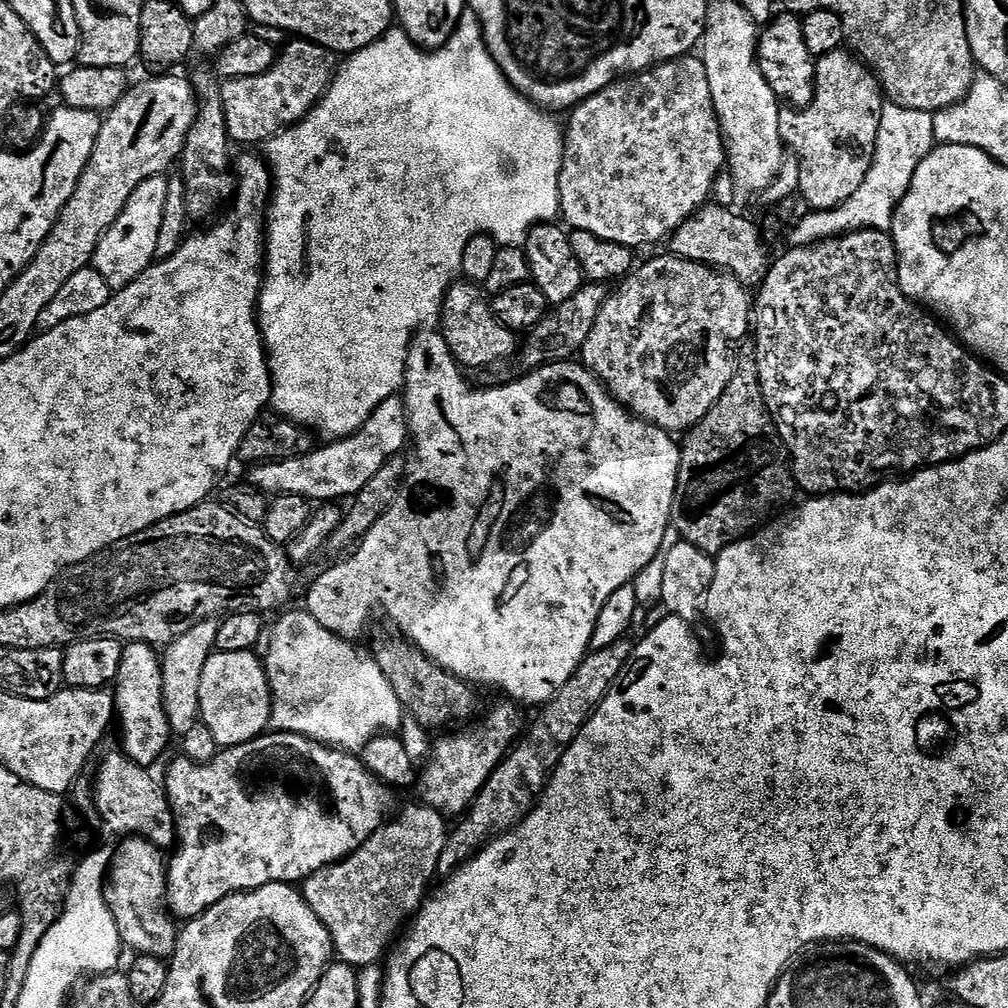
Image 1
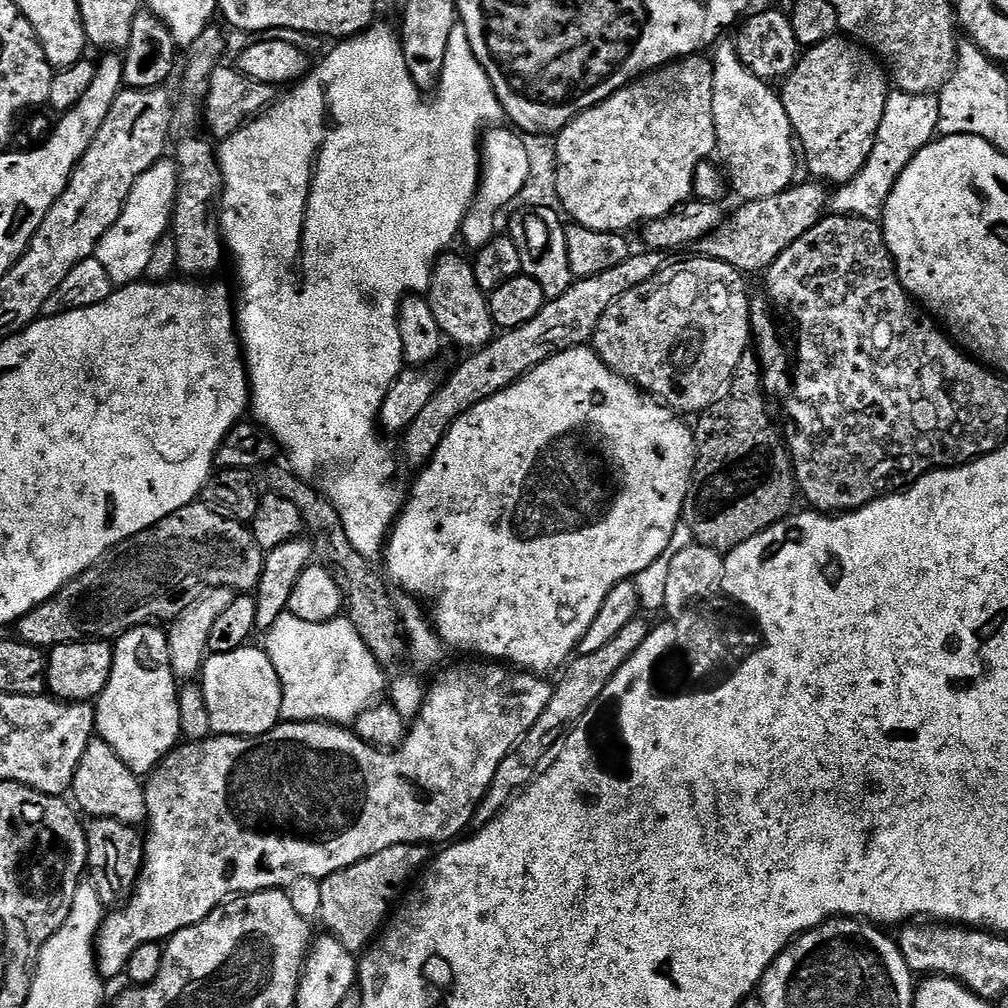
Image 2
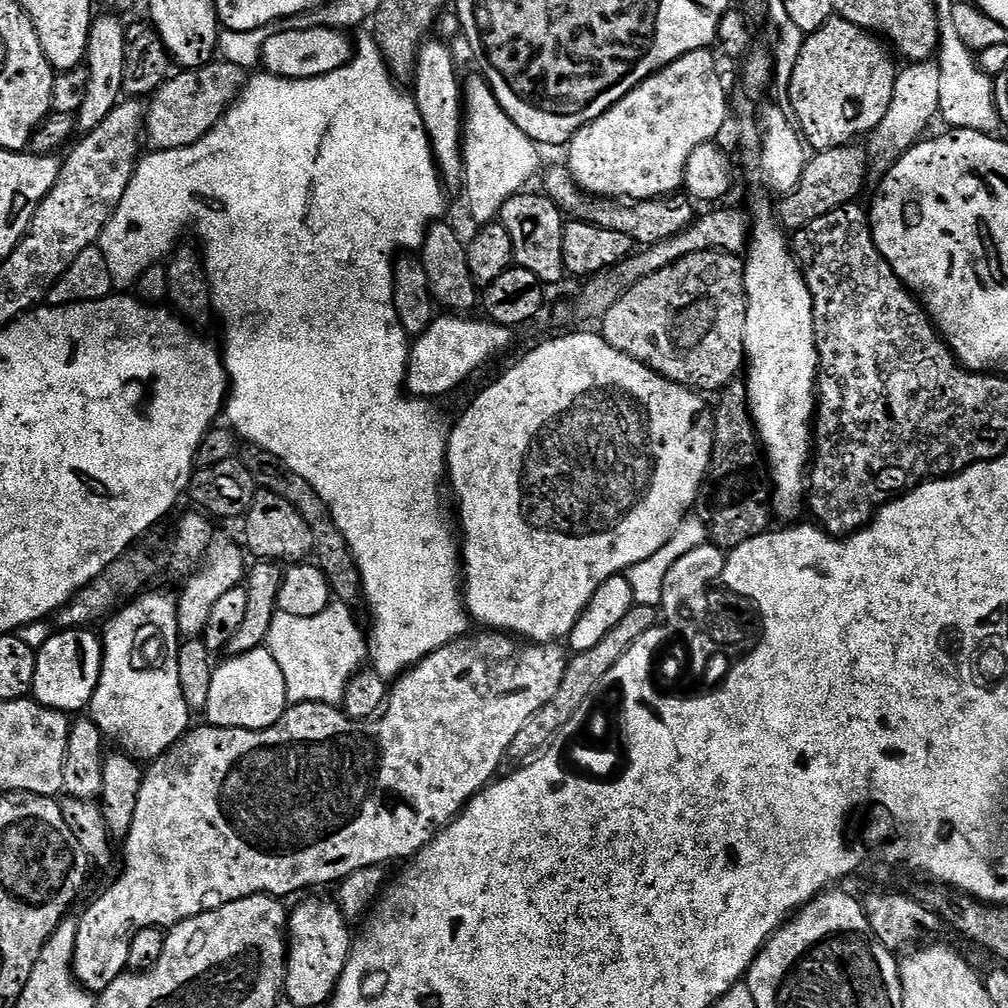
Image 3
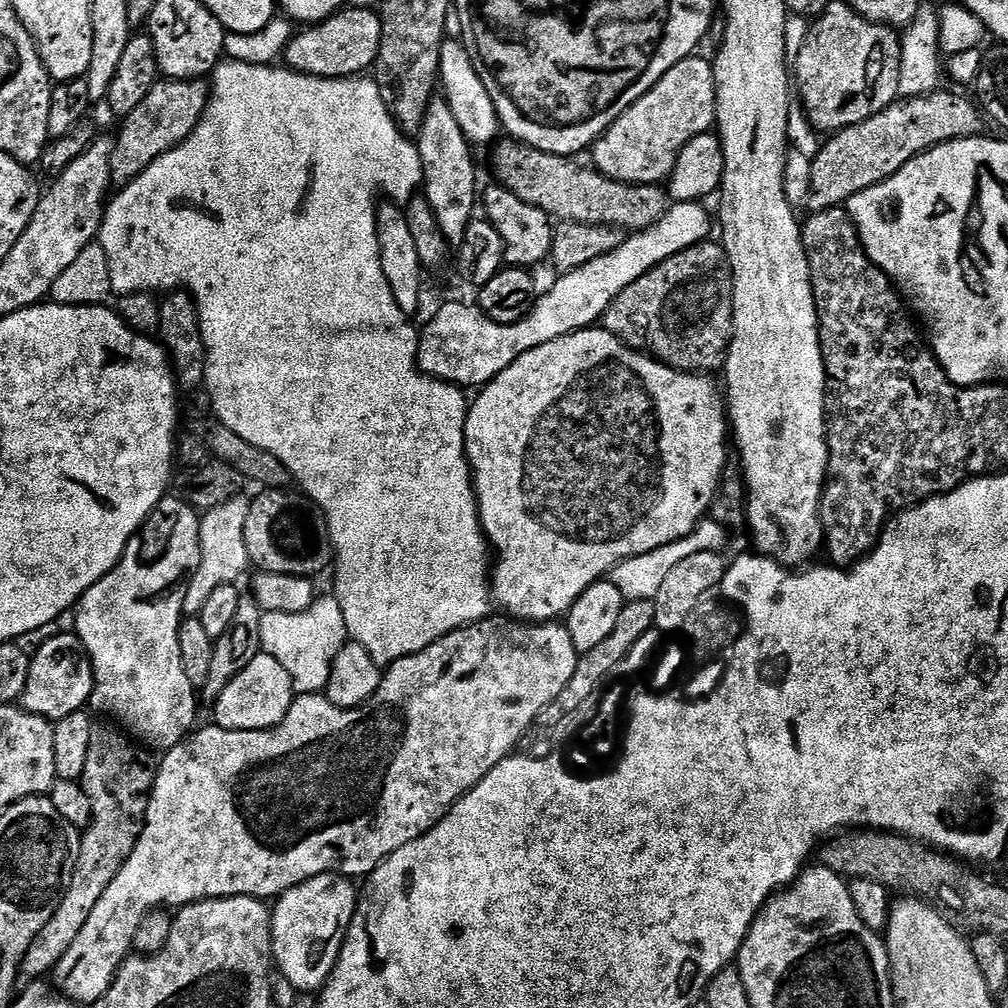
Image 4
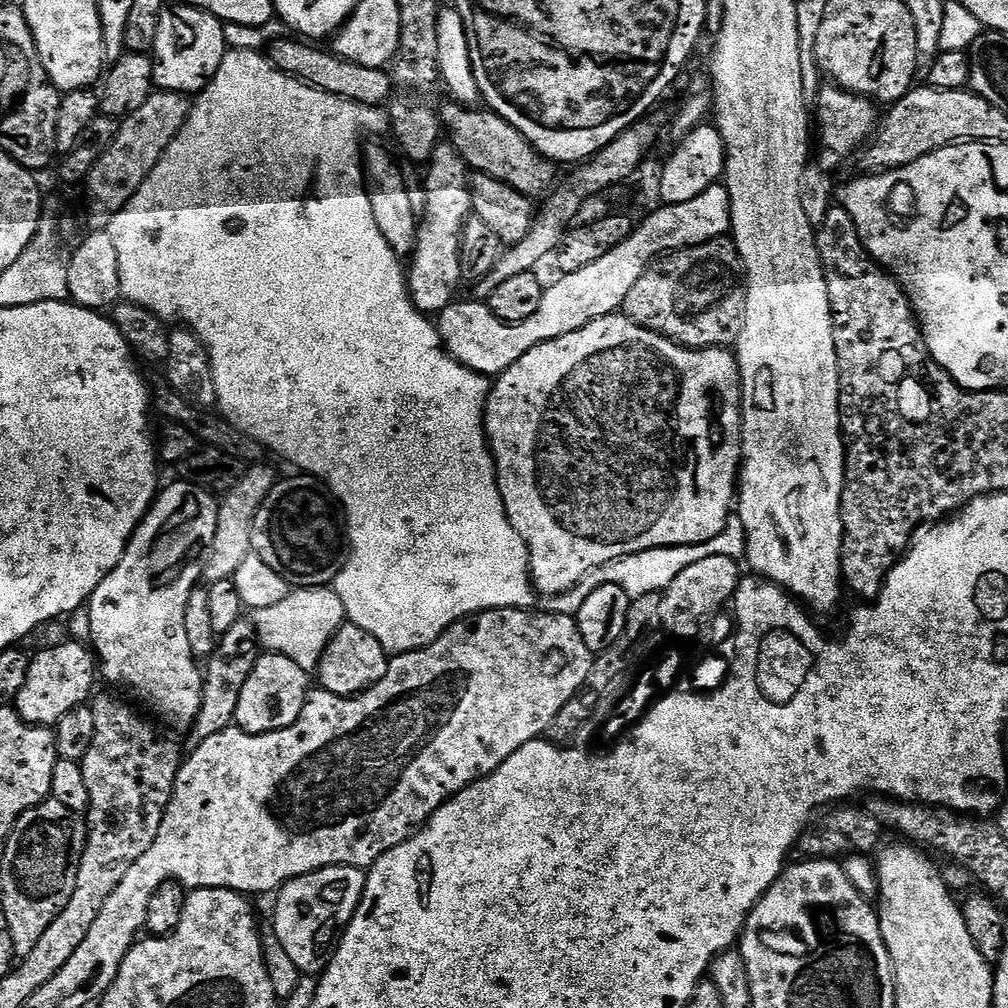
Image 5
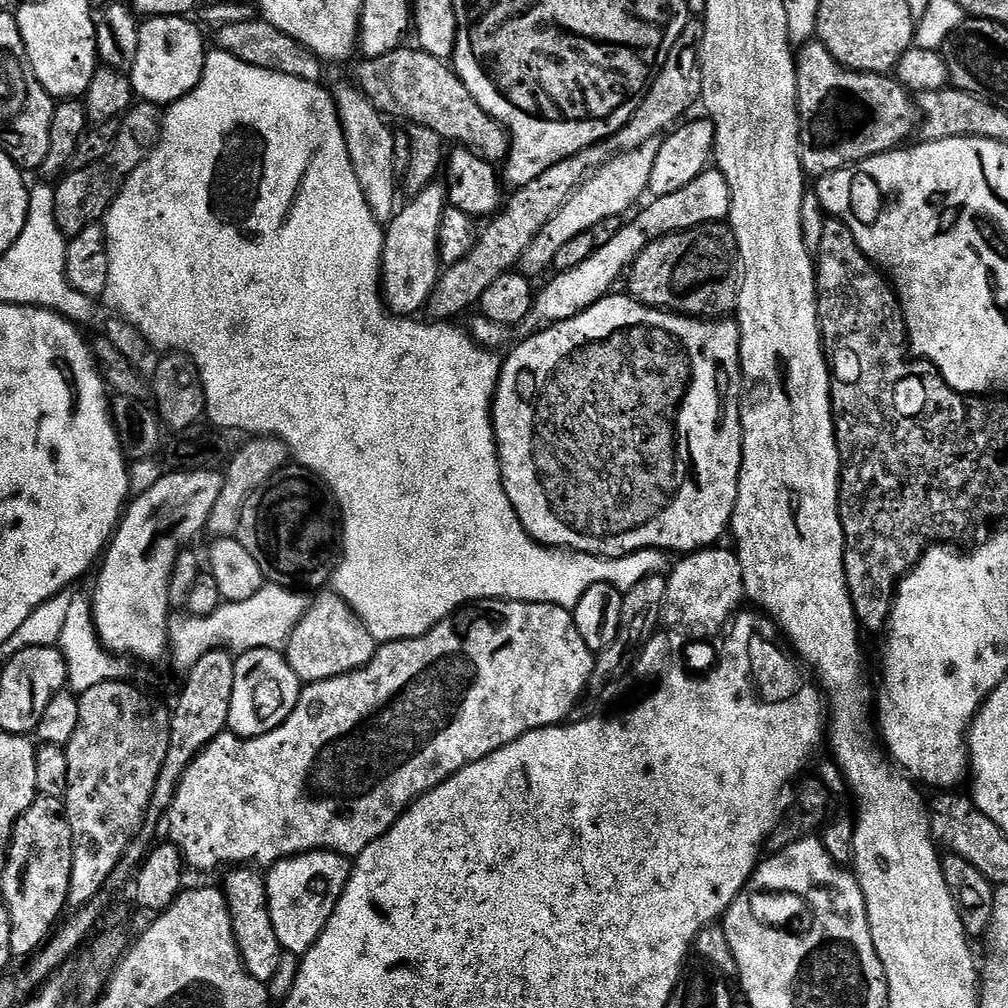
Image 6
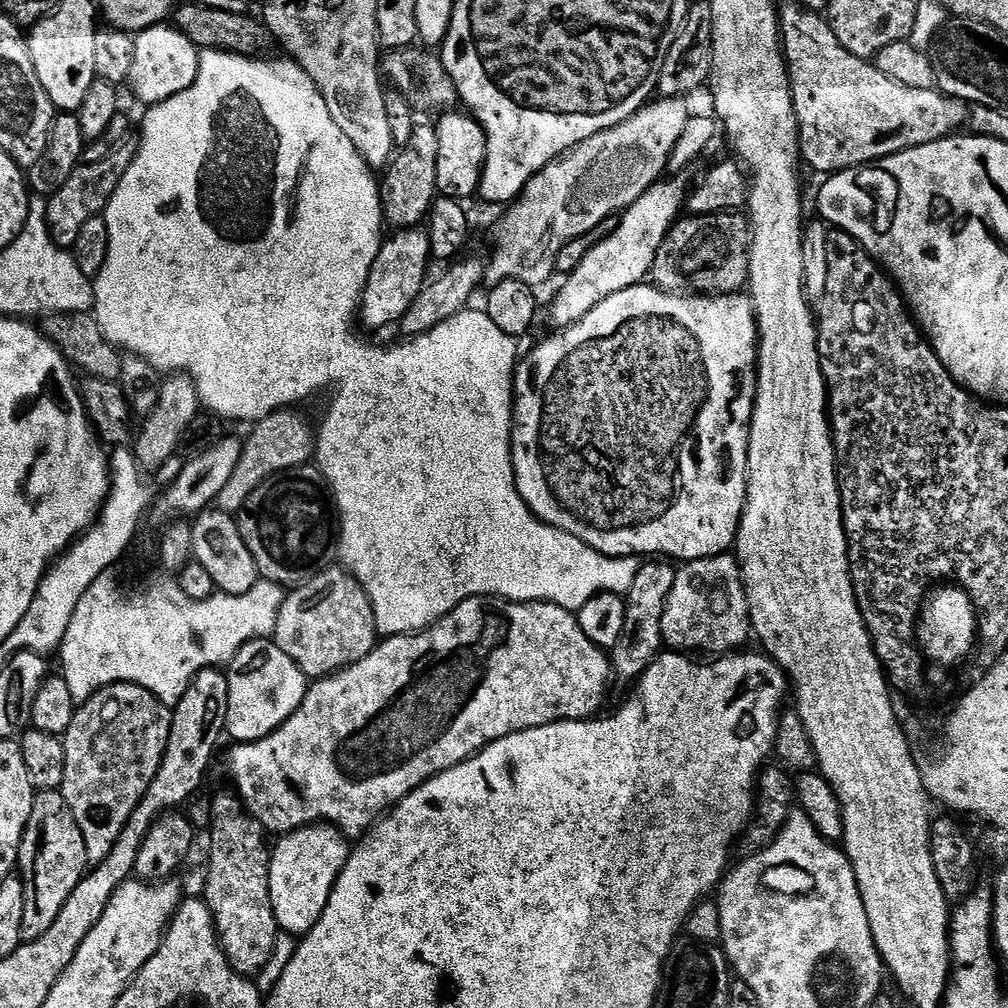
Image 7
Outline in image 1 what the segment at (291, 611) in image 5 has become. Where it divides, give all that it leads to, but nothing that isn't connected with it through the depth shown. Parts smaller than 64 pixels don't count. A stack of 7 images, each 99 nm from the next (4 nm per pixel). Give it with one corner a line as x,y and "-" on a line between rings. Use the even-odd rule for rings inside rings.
307,610
287,612
273,626
272,637
268,640
268,657
265,655
262,660
268,684
272,687
271,727
349,754
359,753
381,733
399,733
406,713
398,694
394,694
394,686
386,682
386,674
382,674
374,657
367,651
359,652
353,641
343,640
326,630
326,626
322,626
322,622
314,619

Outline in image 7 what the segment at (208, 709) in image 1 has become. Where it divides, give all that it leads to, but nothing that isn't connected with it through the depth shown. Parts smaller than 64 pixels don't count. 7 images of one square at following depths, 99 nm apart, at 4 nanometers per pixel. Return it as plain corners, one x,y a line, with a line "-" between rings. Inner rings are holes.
271,639
252,640
238,650
238,654
227,665
228,677
228,722
226,732
233,737
233,741
241,744
251,744
254,740
261,740
283,726
298,710
304,696
310,687
309,677
298,667
286,653
283,652

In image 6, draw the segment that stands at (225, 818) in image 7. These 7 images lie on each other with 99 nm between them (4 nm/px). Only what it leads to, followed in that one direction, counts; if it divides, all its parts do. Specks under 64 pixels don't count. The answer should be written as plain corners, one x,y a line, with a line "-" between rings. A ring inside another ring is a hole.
236,866
222,883
224,897
228,900
228,909
232,919
232,929
236,935
236,944
240,947
240,957
256,980
269,982
276,976
280,968
280,956
282,949
278,938
274,934
274,926
270,922
270,910
268,909
268,885
265,877
256,872
252,866

